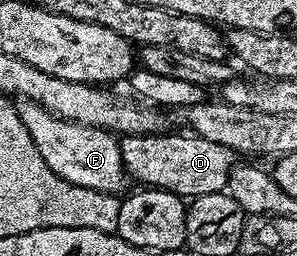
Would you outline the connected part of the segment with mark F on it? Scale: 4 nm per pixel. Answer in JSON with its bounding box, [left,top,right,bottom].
[16,99,126,193]

